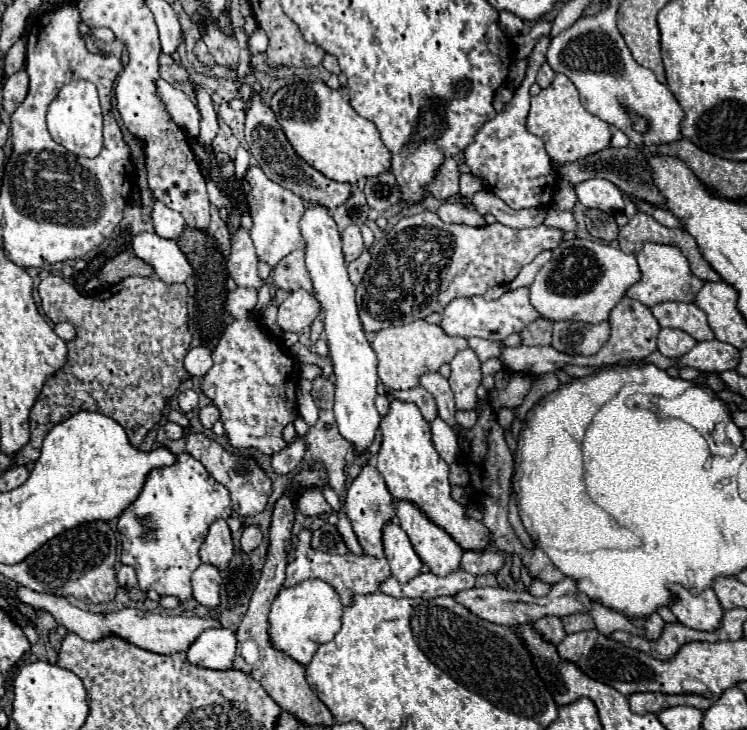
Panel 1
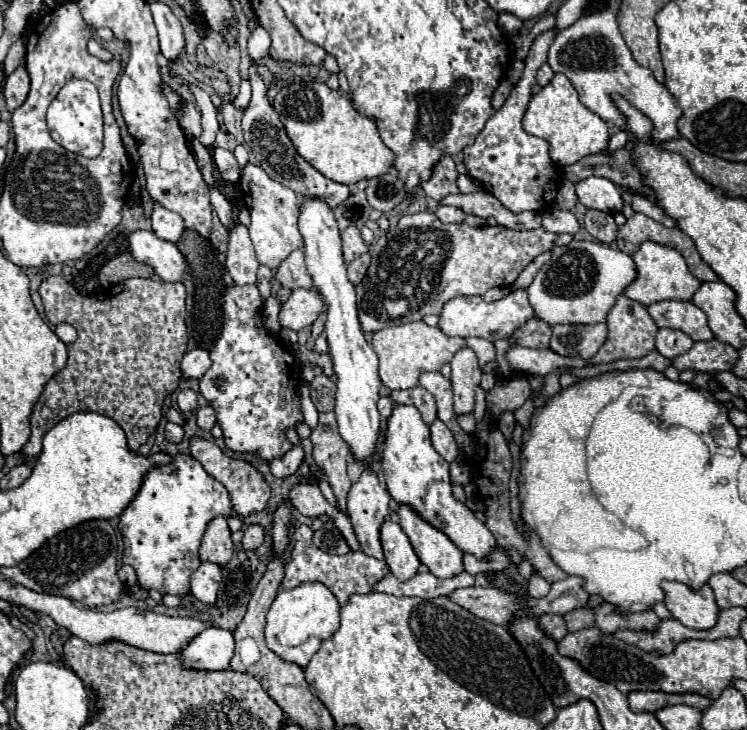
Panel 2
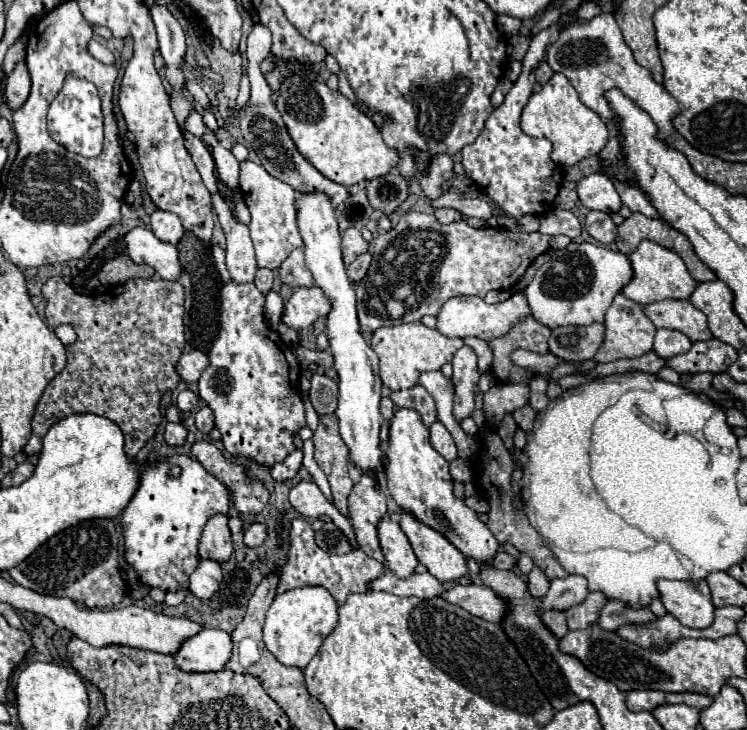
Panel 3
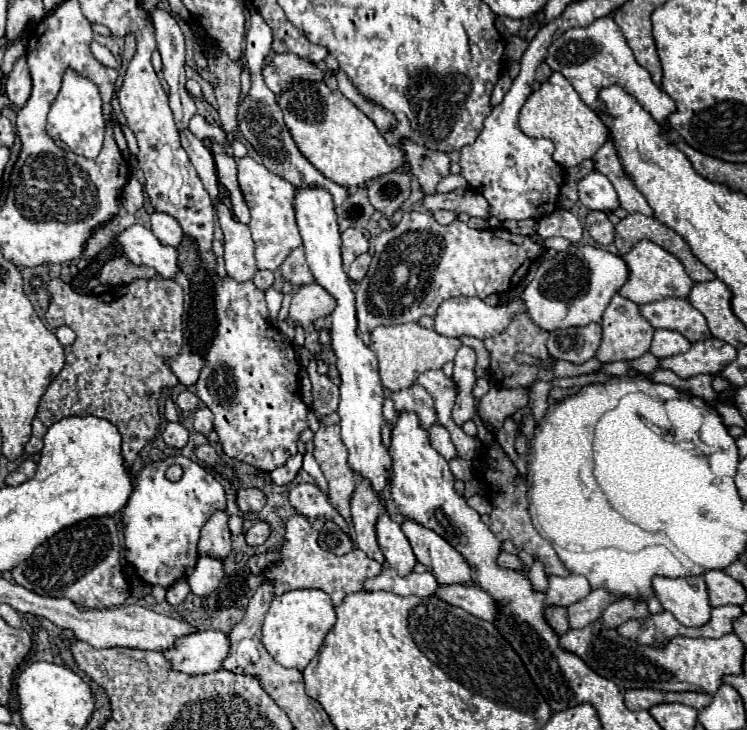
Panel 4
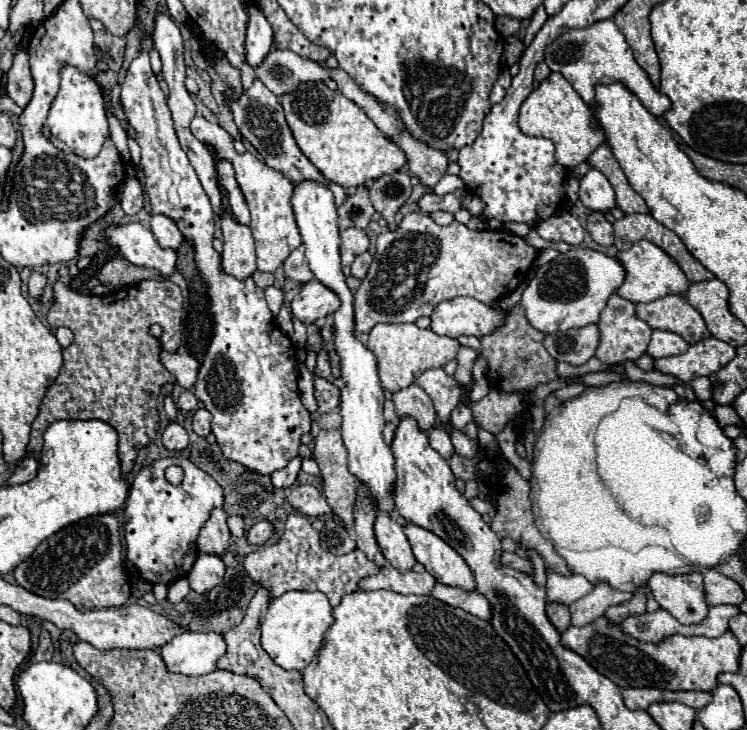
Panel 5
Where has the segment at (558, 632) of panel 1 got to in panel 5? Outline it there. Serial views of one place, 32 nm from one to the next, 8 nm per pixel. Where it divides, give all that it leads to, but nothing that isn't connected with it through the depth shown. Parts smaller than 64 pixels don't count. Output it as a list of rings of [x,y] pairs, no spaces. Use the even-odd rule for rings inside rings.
[[[550,602],[550,604],[546,606],[546,612],[548,612],[550,622],[552,622],[560,632],[564,632],[564,630],[570,626],[570,612],[568,612],[568,606],[566,606],[566,604]]]

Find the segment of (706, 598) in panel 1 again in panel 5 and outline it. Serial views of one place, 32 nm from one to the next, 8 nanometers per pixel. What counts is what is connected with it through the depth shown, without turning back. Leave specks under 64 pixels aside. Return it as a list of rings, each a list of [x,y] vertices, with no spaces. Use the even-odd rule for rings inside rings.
[[[656,572],[648,580],[648,588],[660,608],[670,612],[682,624],[696,624],[704,620],[708,612],[700,572],[688,572],[688,576]]]

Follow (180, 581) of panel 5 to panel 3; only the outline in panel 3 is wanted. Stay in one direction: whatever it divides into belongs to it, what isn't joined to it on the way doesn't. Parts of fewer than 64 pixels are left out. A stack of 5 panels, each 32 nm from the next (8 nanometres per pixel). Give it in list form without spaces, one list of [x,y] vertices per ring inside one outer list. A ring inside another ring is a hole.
[[[180,586],[178,590],[174,590],[174,592],[168,592],[168,594],[166,594],[164,604],[168,604],[168,606],[178,606],[178,604],[186,598],[186,594],[188,594],[188,588],[186,588],[186,586]]]

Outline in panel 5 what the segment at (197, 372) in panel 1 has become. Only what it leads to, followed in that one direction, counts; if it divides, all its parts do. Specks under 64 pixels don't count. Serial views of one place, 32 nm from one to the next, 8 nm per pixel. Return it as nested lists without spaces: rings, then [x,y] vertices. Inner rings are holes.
[[[184,342],[180,346],[176,354],[168,352],[168,350],[160,350],[160,362],[166,366],[166,370],[176,378],[176,384],[182,386],[184,390],[192,388],[192,384],[196,382],[196,372],[199,371],[200,363],[196,358],[190,356],[180,356],[189,355],[188,350],[186,350],[186,345]]]

